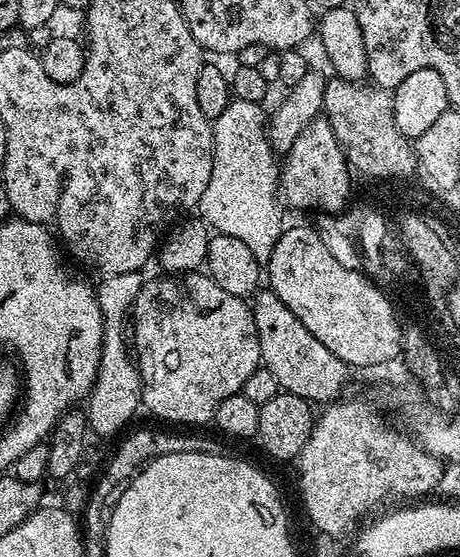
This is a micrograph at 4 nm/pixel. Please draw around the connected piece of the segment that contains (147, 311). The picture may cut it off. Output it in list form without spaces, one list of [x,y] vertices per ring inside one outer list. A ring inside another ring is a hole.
[[[198,270],[195,272],[186,272],[184,274],[161,274],[161,277],[158,280],[149,280],[146,279],[141,285],[139,294],[135,298],[131,309],[131,328],[133,324],[133,340],[131,336],[131,344],[137,347],[137,360],[135,356],[135,367],[141,371],[141,402],[144,408],[144,411],[149,411],[151,415],[158,416],[161,420],[170,420],[170,425],[173,426],[185,426],[181,424],[209,424],[212,421],[215,410],[219,406],[219,402],[223,402],[223,398],[231,398],[232,396],[238,395],[241,388],[247,382],[247,378],[251,378],[251,374],[255,374],[255,370],[259,367],[262,367],[261,363],[261,350],[259,348],[259,334],[255,330],[255,322],[253,321],[253,309],[242,297],[236,296],[235,294],[227,294],[227,290],[223,290],[223,286],[219,286],[210,276],[208,276],[204,271]]]

